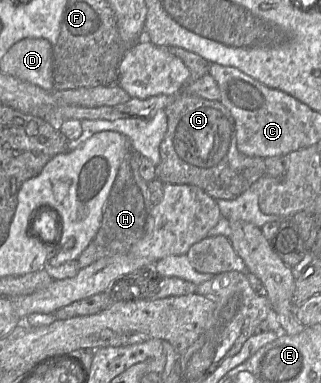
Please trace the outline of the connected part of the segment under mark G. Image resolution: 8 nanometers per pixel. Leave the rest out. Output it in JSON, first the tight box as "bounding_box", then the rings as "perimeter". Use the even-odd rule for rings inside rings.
{"bounding_box":[156,90,265,200],"perimeter":[[[182,90],[165,109],[168,128],[160,145],[156,179],[164,184],[188,184],[201,188],[215,200],[235,199],[265,174],[261,157],[250,157],[237,149],[235,121],[220,102]]]}

